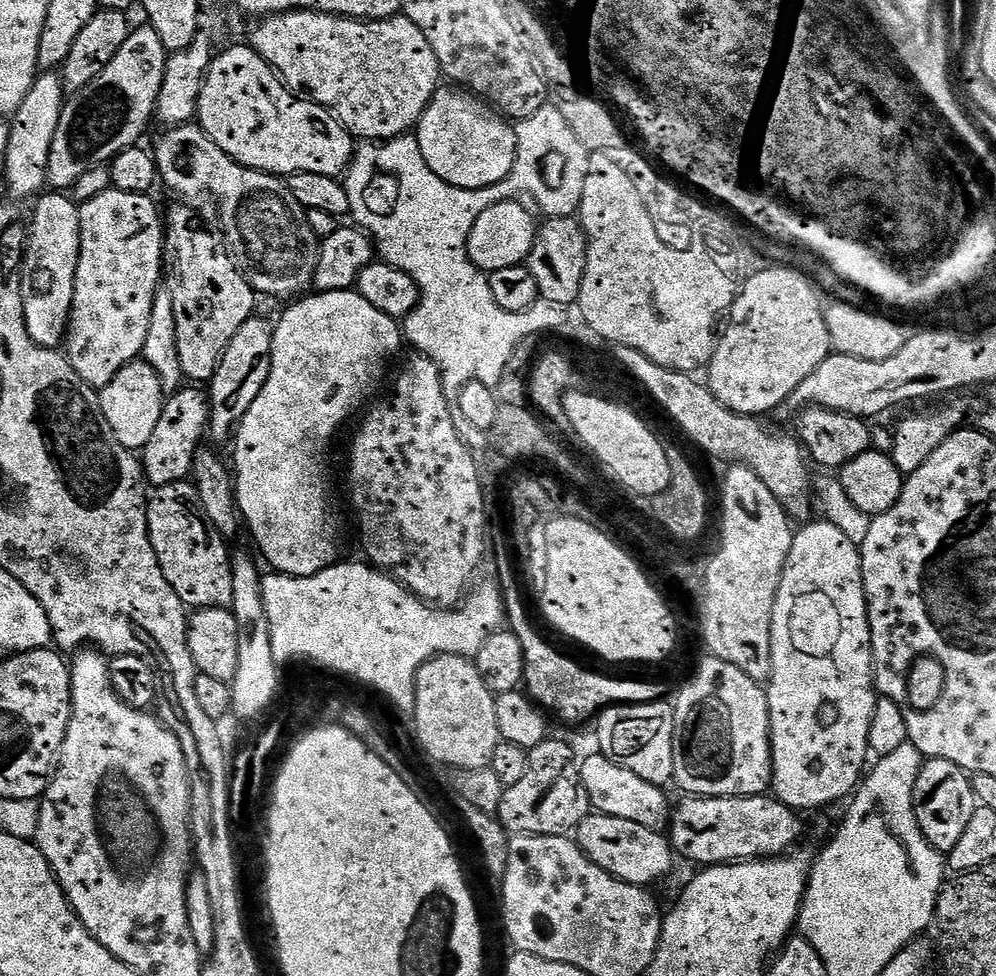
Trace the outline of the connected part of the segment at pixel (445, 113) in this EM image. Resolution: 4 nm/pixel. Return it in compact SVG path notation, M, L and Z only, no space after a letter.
M459 86L437 88L414 135L430 170L454 188L489 188L505 180L516 161L513 125L480 97Z

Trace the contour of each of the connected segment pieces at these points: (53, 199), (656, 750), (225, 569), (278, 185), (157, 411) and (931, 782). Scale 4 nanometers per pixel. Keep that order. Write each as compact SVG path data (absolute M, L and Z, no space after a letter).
M60 190L41 195L35 204L20 269L22 306L30 338L43 348L59 349L66 340L74 298L74 278L80 257L80 210L77 201Z
M667 699L649 700L646 704L617 704L609 706L599 713L596 724L596 740L600 743L599 751L618 766L638 774L651 784L671 785L674 780L674 714L675 707Z
M191 482L167 484L155 489L148 496L148 533L154 546L154 554L158 558L158 566L162 566L162 574L166 574L166 582L174 586L174 594L182 598L189 609L228 608L232 603L232 564L230 551L225 537L206 518L200 501L196 498L196 486Z
M191 122L180 127L169 127L164 133L165 136L157 142L156 148L154 147L159 179L180 199L181 205L200 210L203 204L208 204L211 200L216 203L216 212L220 215L219 231L222 233L223 247L253 289L261 297L296 298L307 293L320 257L320 240L310 230L307 219L302 218L301 209L290 203L285 181L281 177L269 176L267 172L244 168L238 162L234 162L204 133L199 123Z
M143 358L131 360L114 374L114 378L110 378L105 388L99 389L98 395L102 414L118 443L124 448L143 450L164 409L164 393L154 370Z
M946 758L923 761L921 773L914 783L913 810L926 842L934 850L941 854L952 852L962 839L966 826L970 826L970 818L974 818L977 807L978 801L969 773L954 762L946 762Z

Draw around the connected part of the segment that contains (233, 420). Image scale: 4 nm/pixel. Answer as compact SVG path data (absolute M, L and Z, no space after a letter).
M253 318L244 323L242 330L238 330L238 334L234 334L230 346L226 346L210 381L208 423L210 436L213 436L214 439L224 440L227 436L229 439L246 414L246 410L250 410L250 402L254 402L254 398L258 398L258 394L270 374L273 331L271 323L267 324L264 320Z

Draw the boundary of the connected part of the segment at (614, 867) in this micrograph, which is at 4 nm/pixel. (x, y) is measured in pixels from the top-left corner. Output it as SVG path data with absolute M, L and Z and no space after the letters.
M590 814L576 829L574 839L593 862L602 866L602 870L627 884L652 886L672 868L671 839L663 831L630 822L630 818Z

